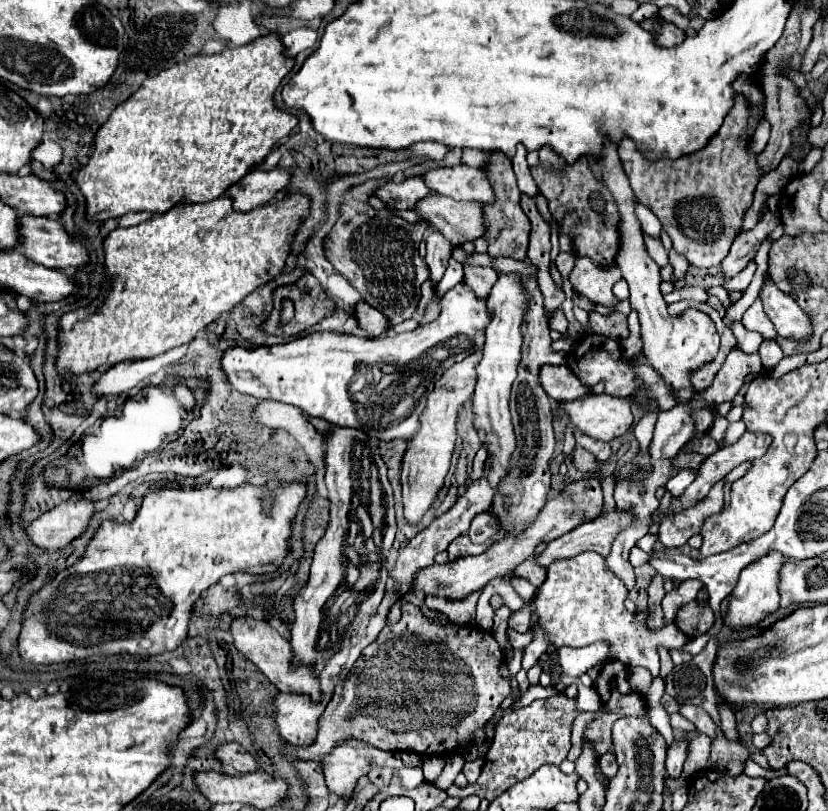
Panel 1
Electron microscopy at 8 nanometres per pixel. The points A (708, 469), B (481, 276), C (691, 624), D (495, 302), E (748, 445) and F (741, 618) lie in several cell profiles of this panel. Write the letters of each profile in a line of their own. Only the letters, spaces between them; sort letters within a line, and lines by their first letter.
A E
B
C
D
F

